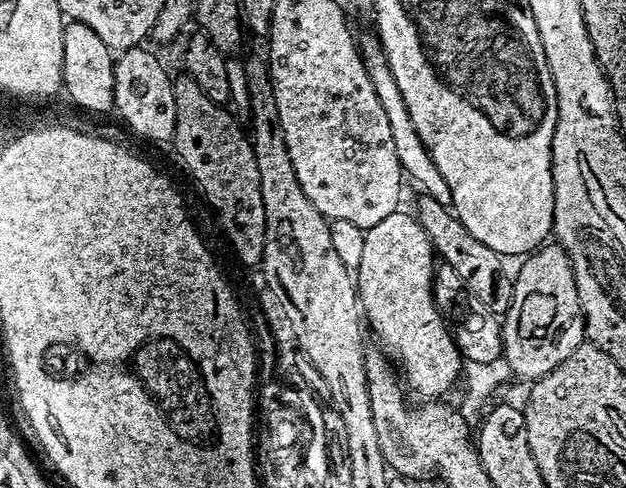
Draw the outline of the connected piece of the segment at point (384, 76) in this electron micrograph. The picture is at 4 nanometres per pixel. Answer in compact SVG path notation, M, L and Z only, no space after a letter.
M368 35L362 36L361 53L367 72L370 74L371 83L375 86L375 93L379 98L381 110L384 111L386 128L389 131L390 146L396 153L398 166L408 178L410 176L424 187L425 190L423 191L426 196L433 198L437 203L448 208L453 202L453 189L442 178L439 169L437 169L419 135L417 135L417 129L415 129L415 125L410 119L401 91L397 87L394 73L386 61L380 40L376 36L374 38L368 37Z

